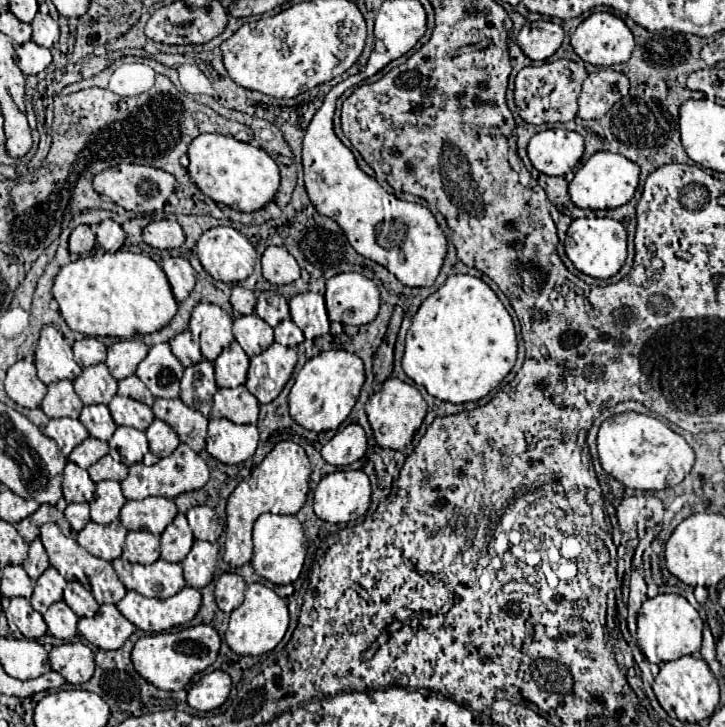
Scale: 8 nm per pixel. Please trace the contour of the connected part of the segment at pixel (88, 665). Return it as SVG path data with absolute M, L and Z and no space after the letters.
M67 642L49 652L49 664L71 684L83 684L93 676L95 660L89 646L83 642Z

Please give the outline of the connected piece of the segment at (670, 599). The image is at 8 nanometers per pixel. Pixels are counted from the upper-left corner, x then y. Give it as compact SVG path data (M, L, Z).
M657 594L643 602L637 616L637 644L649 662L661 664L687 654L697 654L701 648L704 622L699 612L679 594Z

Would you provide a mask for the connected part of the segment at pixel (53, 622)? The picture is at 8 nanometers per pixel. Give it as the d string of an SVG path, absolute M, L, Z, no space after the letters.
M65 602L51 604L43 618L49 626L49 634L53 634L55 638L71 640L73 636L77 636L77 614Z

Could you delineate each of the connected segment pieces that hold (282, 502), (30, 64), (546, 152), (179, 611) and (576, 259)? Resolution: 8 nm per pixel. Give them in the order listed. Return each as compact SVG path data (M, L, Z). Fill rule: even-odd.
M279 442L259 466L253 468L253 472L231 492L227 500L227 540L225 540L225 554L223 560L239 568L247 564L253 556L253 540L251 530L253 522L259 514L269 510L283 510L283 514L297 514L301 506L305 504L307 492L309 492L309 458L305 450L295 442ZM287 508L287 510L285 510Z
M29 40L27 44L21 44L15 50L15 62L21 68L21 72L27 74L39 74L43 72L49 64L51 64L51 50L43 48L39 44L35 44L33 40Z
M553 128L535 134L527 146L531 164L547 176L563 176L583 156L583 138L577 132Z
M185 586L179 594L165 600L145 598L139 592L131 590L117 602L119 612L145 632L163 632L173 626L187 624L195 618L199 606L201 592L191 586Z
M575 218L567 230L565 252L577 270L593 278L611 278L615 276L627 256L627 234L625 226L611 218Z

